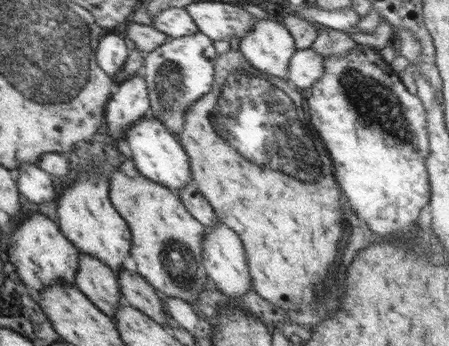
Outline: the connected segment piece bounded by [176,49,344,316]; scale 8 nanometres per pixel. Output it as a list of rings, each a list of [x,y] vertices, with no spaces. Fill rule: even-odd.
[[[231,49],[230,52],[226,52],[226,54],[216,57],[211,91],[208,91],[203,97],[195,100],[195,103],[188,107],[188,110],[183,116],[183,131],[180,131],[176,137],[186,151],[186,154],[189,156],[190,172],[193,178],[192,182],[195,183],[198,192],[200,192],[200,194],[210,203],[218,220],[227,224],[241,240],[241,245],[245,250],[254,291],[262,298],[292,313],[294,316],[295,312],[298,311],[296,306],[298,306],[300,302],[303,302],[302,290],[308,286],[310,292],[314,294],[314,292],[318,292],[318,288],[324,288],[324,282],[328,280],[330,264],[332,264],[334,258],[338,256],[338,244],[340,244],[340,238],[344,236],[344,230],[342,230],[342,223],[344,222],[344,216],[342,216],[342,199],[344,196],[341,193],[337,181],[334,180],[335,166],[333,165],[333,160],[330,158],[331,154],[328,154],[328,150],[322,146],[322,142],[316,140],[318,134],[314,136],[314,144],[316,144],[316,150],[318,150],[320,154],[316,152],[316,164],[314,164],[314,144],[312,144],[310,136],[306,134],[304,124],[298,120],[296,106],[294,106],[292,102],[300,108],[300,106],[302,106],[302,95],[300,95],[300,92],[296,91],[296,87],[291,85],[288,80],[282,80],[281,78],[258,71],[257,68],[254,68],[245,59],[239,49]],[[282,172],[286,172],[286,174],[296,174],[296,176],[300,176],[302,180],[310,180],[310,178],[314,180],[316,176],[318,176],[318,178],[316,178],[314,182],[306,182],[306,184],[304,184],[304,182],[300,182],[298,178],[286,176],[286,174],[282,174]]]

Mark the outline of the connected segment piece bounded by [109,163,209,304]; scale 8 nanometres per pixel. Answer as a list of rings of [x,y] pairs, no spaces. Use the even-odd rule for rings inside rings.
[[[115,163],[109,181],[111,203],[127,222],[132,235],[130,255],[136,262],[136,272],[157,291],[196,304],[199,294],[209,282],[201,253],[205,226],[188,212],[178,193],[140,172],[136,177],[130,178]]]

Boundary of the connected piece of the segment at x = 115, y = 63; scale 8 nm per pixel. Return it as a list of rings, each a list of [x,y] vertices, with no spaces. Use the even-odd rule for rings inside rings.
[[[107,32],[102,35],[96,49],[97,65],[110,77],[124,66],[130,49],[127,39],[122,35]]]

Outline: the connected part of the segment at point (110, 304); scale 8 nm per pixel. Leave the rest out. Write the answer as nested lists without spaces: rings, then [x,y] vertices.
[[[79,253],[79,265],[75,272],[75,284],[82,294],[85,294],[104,314],[115,315],[117,308],[122,305],[122,294],[117,281],[116,272],[99,258],[89,254]]]

